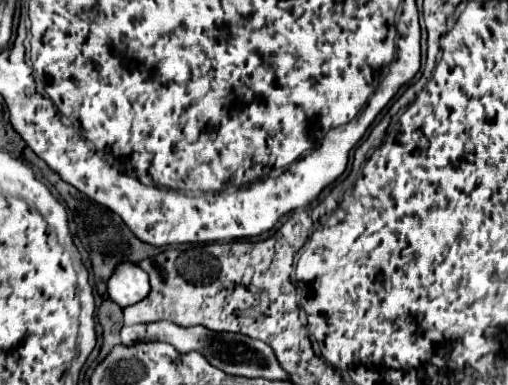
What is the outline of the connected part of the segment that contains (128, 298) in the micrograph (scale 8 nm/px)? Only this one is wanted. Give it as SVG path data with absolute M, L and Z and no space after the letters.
M134 263L118 265L108 279L108 293L110 299L116 301L122 309L146 299L146 295L150 293L150 281L146 271L142 271Z

